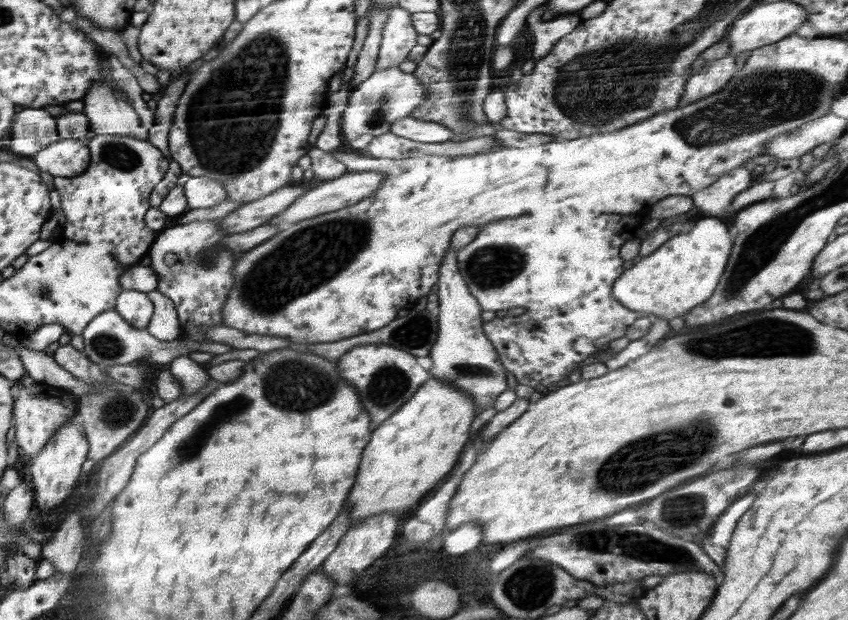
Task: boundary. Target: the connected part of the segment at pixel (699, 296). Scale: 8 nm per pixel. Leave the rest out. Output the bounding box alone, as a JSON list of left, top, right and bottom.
[611,218,732,321]

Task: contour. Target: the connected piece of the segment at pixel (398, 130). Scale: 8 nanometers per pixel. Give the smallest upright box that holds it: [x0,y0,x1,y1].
[389,116,455,142]

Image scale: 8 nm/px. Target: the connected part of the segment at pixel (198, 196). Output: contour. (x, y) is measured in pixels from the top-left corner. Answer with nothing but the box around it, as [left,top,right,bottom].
[182,177,228,209]

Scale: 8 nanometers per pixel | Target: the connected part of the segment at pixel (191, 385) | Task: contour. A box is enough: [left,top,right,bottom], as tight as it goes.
[169,355,212,394]

